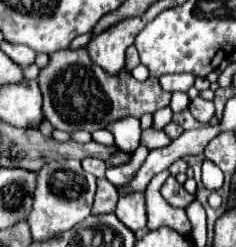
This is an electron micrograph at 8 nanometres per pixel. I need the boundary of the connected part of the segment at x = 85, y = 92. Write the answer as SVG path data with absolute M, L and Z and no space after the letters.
M81 47L77 51L71 51L71 49L65 49L65 51L57 51L49 65L45 69L41 69L39 73L39 87L41 87L41 93L43 93L43 113L45 113L45 119L59 131L97 131L97 129L103 129L109 121L115 121L115 119L121 119L121 117L127 117L127 115L133 115L133 117L141 117L145 113L155 113L157 109L163 109L169 105L171 101L171 93L163 91L161 85L159 85L159 79L157 77L149 77L147 81L135 81L131 77L129 71L121 71L119 75L109 75L105 73L101 67L97 67L89 55L87 55L87 49Z

